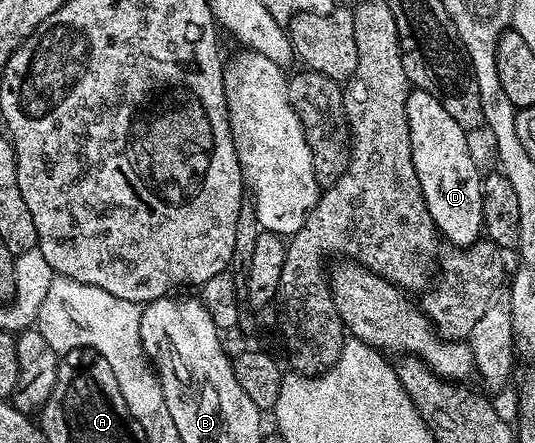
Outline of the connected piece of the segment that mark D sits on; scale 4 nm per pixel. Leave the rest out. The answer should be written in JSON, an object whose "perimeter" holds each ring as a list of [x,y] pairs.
{"perimeter":[[[412,89],[409,100],[405,104],[405,112],[409,116],[409,140],[413,148],[413,164],[417,172],[417,180],[421,184],[421,192],[425,196],[425,204],[429,208],[429,216],[433,220],[435,229],[439,231],[444,239],[447,238],[453,242],[452,245],[458,247],[471,246],[472,243],[480,241],[481,235],[484,233],[483,229],[483,178],[479,174],[479,166],[475,163],[475,158],[471,155],[471,146],[467,143],[469,138],[468,131],[461,128],[461,124],[457,124],[457,120],[453,120],[453,116],[449,116],[449,112],[445,112],[445,108],[441,104],[441,100],[436,94],[431,94],[428,90]]]}

